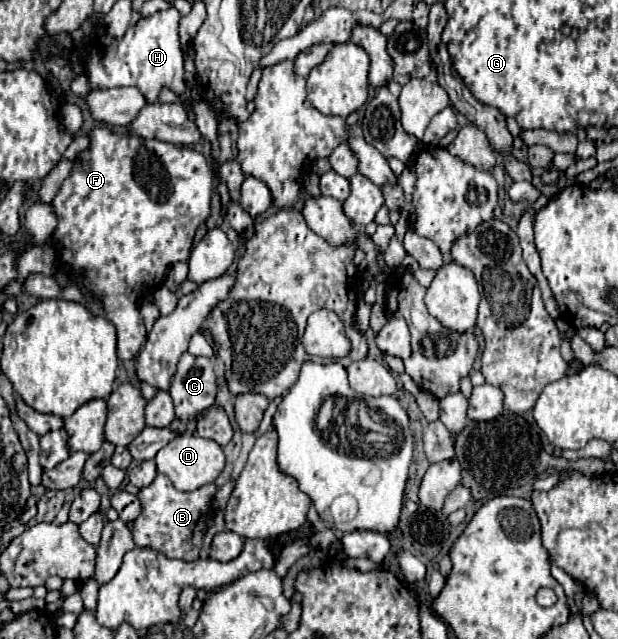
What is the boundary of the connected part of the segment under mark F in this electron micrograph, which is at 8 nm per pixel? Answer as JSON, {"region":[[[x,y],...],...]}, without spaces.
{"region":[[[94,128],[90,134],[90,148],[86,152],[80,154],[82,162],[74,166],[72,174],[64,180],[60,192],[56,194],[56,198],[52,200],[54,212],[58,216],[58,226],[54,230],[54,238],[60,242],[60,260],[64,260],[66,264],[70,264],[74,270],[84,270],[86,272],[86,286],[102,300],[104,310],[108,320],[116,326],[116,334],[118,334],[118,358],[120,360],[132,360],[140,346],[146,342],[146,328],[140,316],[140,300],[146,294],[152,294],[166,278],[168,270],[176,264],[176,262],[186,262],[194,244],[194,234],[198,230],[198,226],[202,222],[206,222],[206,218],[210,216],[210,198],[212,198],[212,190],[214,190],[214,172],[210,170],[208,162],[204,160],[204,156],[192,148],[180,148],[168,142],[160,142],[160,140],[142,140],[138,136],[118,136],[112,134],[106,128]]]}

